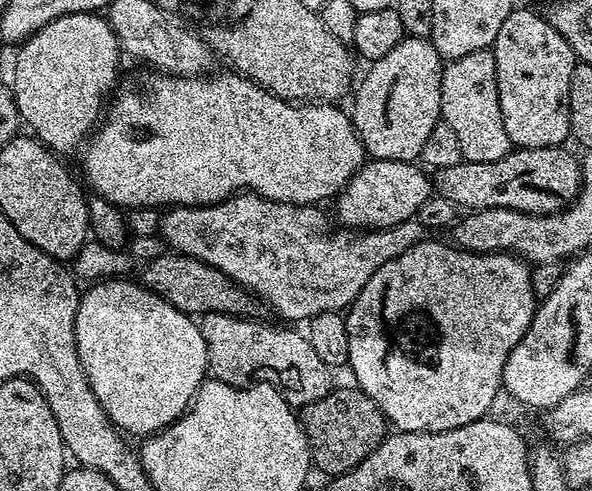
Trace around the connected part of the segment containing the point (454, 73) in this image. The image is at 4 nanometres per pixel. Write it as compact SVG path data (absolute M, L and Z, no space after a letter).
M491 48L473 50L465 58L448 60L441 78L441 119L453 131L461 145L461 154L469 162L497 162L513 150L501 118L501 98L497 94L497 62Z

